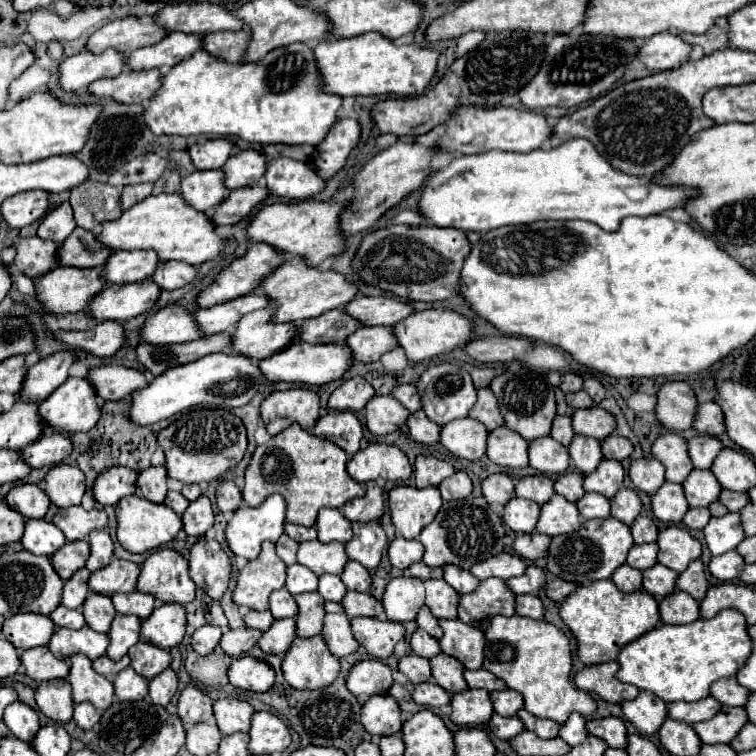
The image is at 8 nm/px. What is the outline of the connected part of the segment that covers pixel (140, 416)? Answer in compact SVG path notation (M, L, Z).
M213 352L195 362L169 368L157 376L147 388L131 396L131 420L137 424L155 424L191 406L245 406L263 384L263 372L257 362L245 354Z

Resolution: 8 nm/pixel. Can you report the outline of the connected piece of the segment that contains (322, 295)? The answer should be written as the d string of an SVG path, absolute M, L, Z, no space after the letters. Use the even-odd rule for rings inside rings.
M289 254L285 262L263 280L261 290L279 304L275 312L277 322L297 322L297 320L309 320L313 316L321 316L323 312L329 312L333 308L347 306L357 294L359 288L355 282L349 282L341 272L335 270L319 270L309 266L303 258L297 254Z

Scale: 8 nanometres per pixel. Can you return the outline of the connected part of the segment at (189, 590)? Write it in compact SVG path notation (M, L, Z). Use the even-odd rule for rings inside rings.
M155 550L143 562L137 590L155 596L159 602L187 604L195 598L195 582L189 576L189 564L175 550Z

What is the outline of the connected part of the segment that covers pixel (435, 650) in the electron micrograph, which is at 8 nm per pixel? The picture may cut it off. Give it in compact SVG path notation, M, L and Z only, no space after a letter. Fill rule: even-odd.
M417 628L417 630L413 632L413 636L411 636L409 644L411 644L413 654L423 656L423 658L433 658L435 654L439 654L439 652L441 652L441 648L439 648L437 640L435 640L433 636L429 636L429 634L427 634L425 630L421 630L421 628Z

